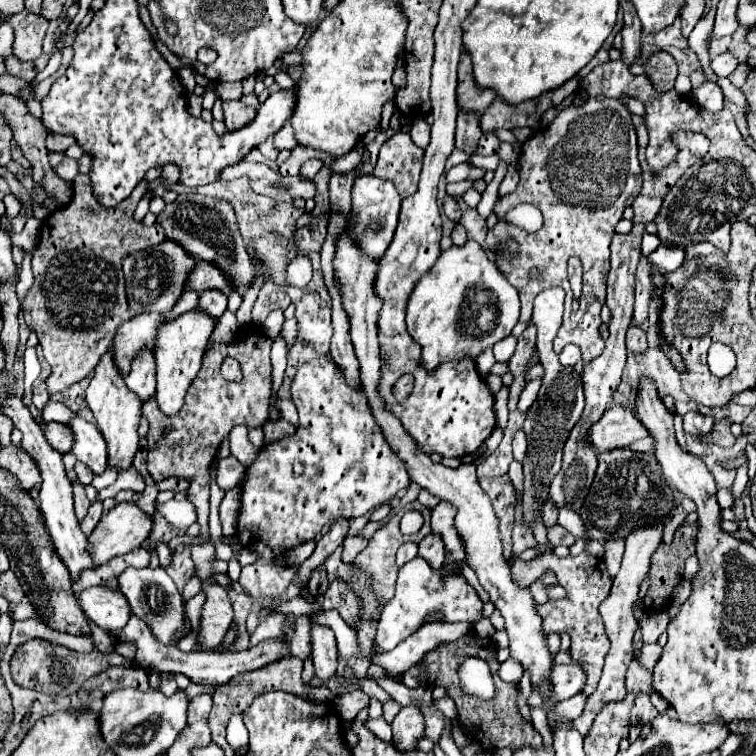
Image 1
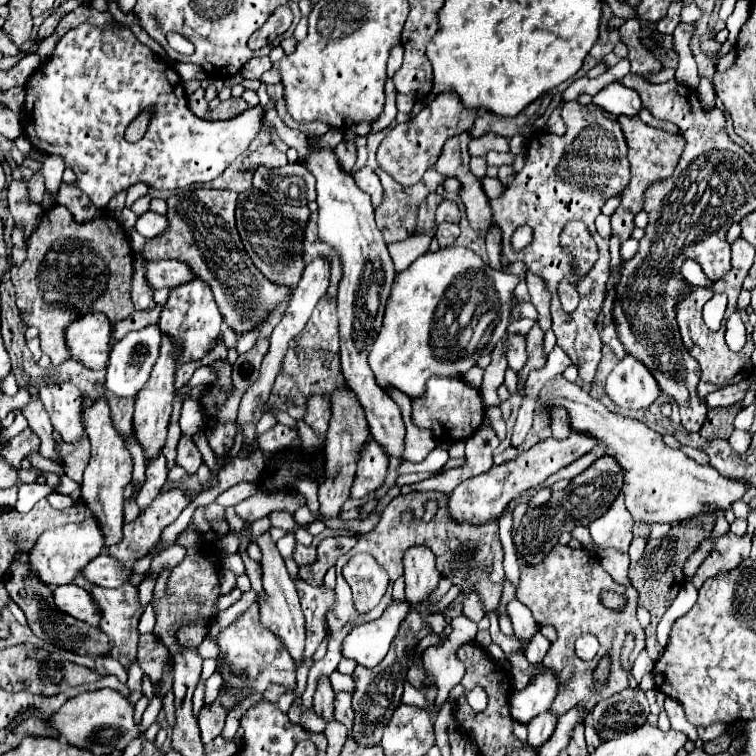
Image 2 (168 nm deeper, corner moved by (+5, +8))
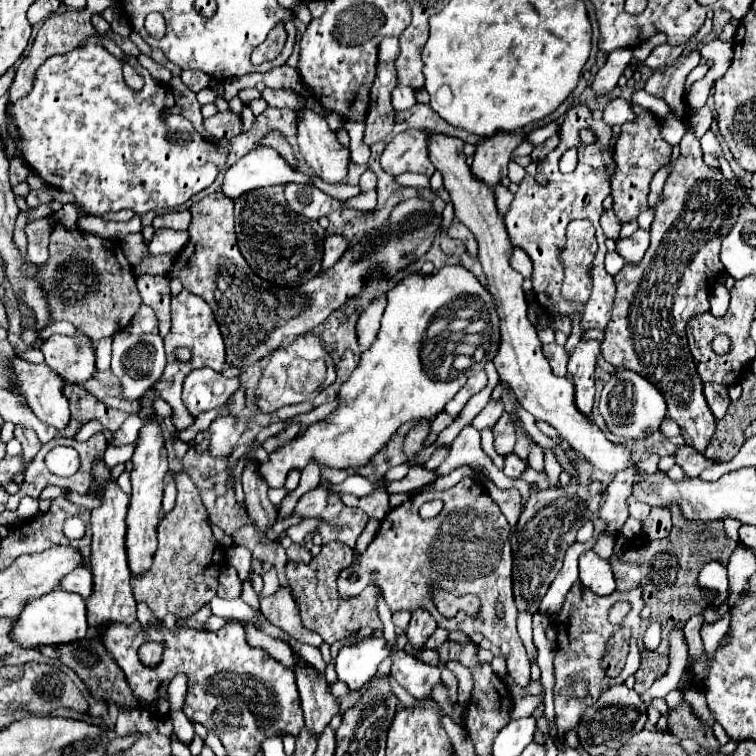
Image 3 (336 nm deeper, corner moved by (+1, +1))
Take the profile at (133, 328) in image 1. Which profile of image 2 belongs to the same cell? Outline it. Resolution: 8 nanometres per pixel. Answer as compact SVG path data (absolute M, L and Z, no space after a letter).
M90 311L86 317L78 319L66 331L68 347L72 349L72 357L86 367L100 371L108 367L110 349L112 349L112 333L114 325L104 313Z

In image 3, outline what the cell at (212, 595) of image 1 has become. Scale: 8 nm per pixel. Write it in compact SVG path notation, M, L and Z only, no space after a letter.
M170 470L168 476L176 482L176 506L158 524L158 552L150 572L140 578L132 578L132 592L136 602L146 602L158 618L168 614L192 616L200 608L198 604L208 604L210 598L216 596L216 576L224 562L224 552L206 524L208 514L192 478L184 470Z

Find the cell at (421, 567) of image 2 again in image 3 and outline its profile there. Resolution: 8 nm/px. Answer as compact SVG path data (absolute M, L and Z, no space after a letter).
M422 610L412 612L412 620L410 620L410 626L408 626L408 630L406 630L408 644L410 644L414 650L424 650L426 640L434 634L436 628L438 628L438 626L436 626L436 620L434 620L430 614L426 614L426 612L422 612Z

